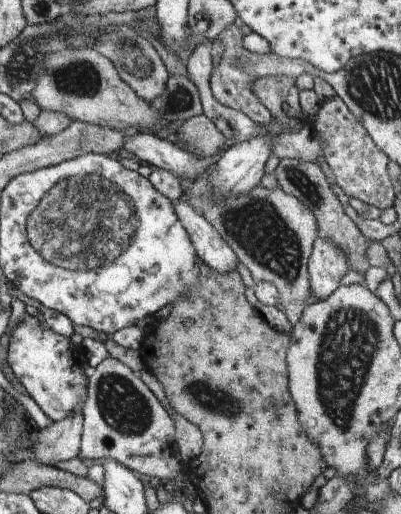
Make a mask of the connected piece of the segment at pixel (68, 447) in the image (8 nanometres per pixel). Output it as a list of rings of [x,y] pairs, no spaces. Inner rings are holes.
[[[76,407],[72,415],[40,430],[38,440],[31,449],[34,460],[45,466],[55,466],[60,462],[78,458],[82,447],[82,433],[82,407]]]

